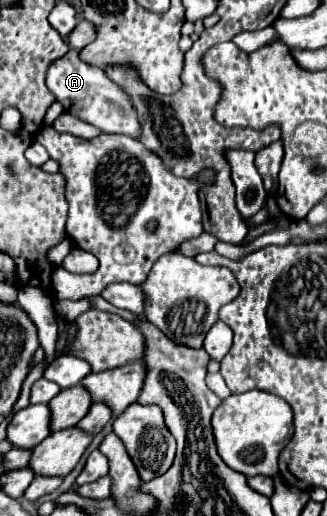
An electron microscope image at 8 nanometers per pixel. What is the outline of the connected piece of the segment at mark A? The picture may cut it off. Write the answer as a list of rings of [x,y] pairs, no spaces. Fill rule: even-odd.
[[[71,48],[63,58],[57,58],[47,68],[47,88],[55,94],[55,100],[65,108],[65,112],[97,126],[107,134],[127,134],[139,138],[139,122],[137,114],[127,98],[127,94],[111,82],[101,68],[91,66],[79,58],[79,50]]]

